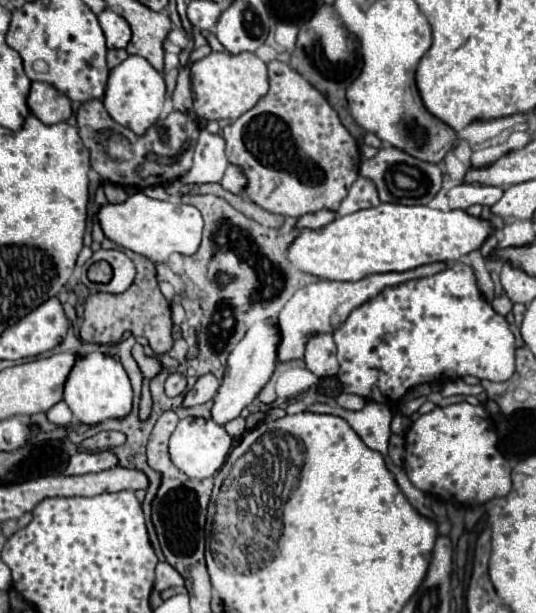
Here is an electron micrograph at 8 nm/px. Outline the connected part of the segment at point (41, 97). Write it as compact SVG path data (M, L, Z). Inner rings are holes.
M33 82L27 102L31 112L45 124L65 122L73 114L69 98L47 82Z

